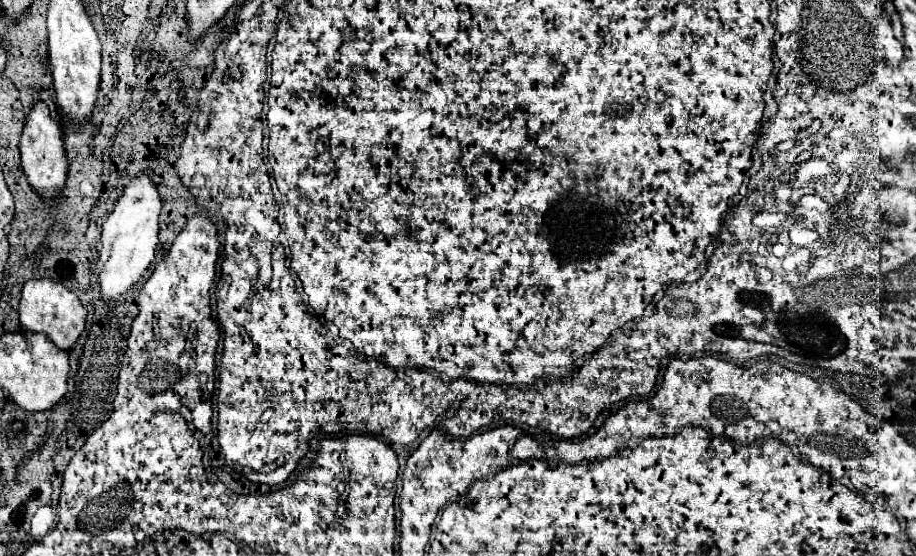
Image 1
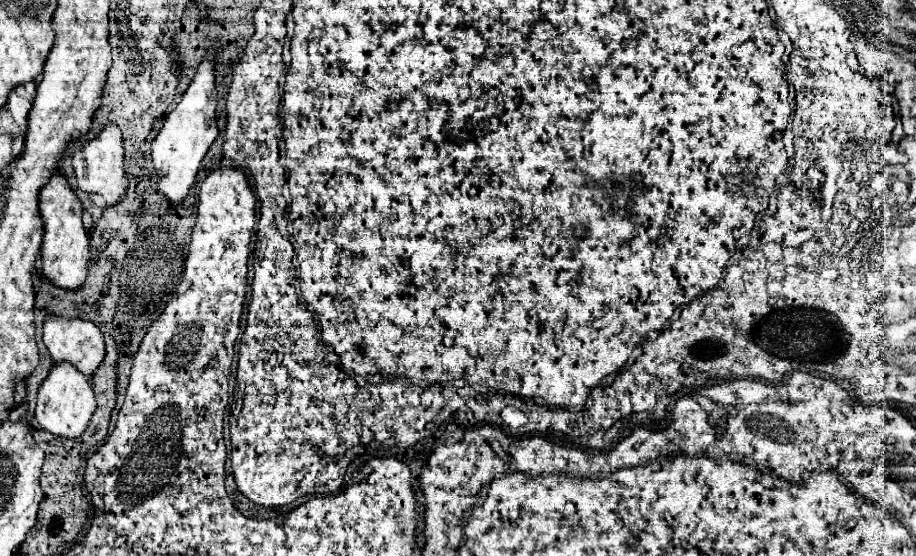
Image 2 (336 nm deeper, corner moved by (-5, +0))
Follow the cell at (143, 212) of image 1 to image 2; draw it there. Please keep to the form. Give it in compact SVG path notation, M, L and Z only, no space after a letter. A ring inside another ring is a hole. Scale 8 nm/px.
M210 49L204 61L200 63L194 81L182 95L182 101L168 117L164 117L160 131L152 141L152 165L158 177L158 191L168 201L168 209L176 209L186 197L188 189L196 179L202 157L206 155L212 141L218 137L216 103L218 93L214 87L214 51Z

